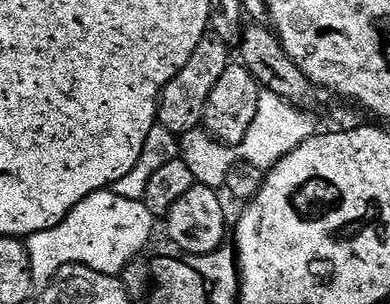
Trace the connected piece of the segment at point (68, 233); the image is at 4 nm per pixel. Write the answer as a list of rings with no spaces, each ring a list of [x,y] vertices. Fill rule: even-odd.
[[[111,189],[96,191],[91,193],[59,225],[51,229],[43,229],[43,233],[35,233],[24,240],[26,249],[29,250],[30,263],[33,269],[34,280],[52,280],[63,265],[78,263],[87,265],[87,269],[95,269],[97,273],[107,273],[108,275],[120,276],[125,266],[133,259],[142,254],[141,250],[149,243],[149,238],[153,235],[153,223],[155,216],[149,212],[144,201],[128,200],[127,197],[117,196]]]

